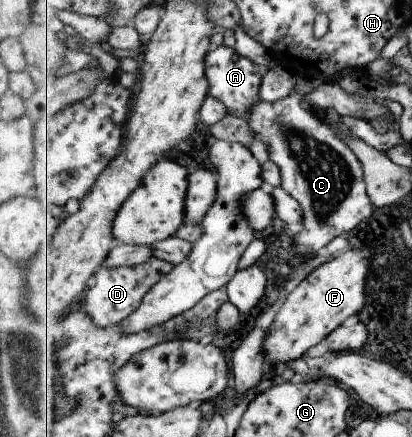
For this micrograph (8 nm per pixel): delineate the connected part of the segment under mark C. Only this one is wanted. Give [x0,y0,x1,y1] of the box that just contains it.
[248,92,374,253]

